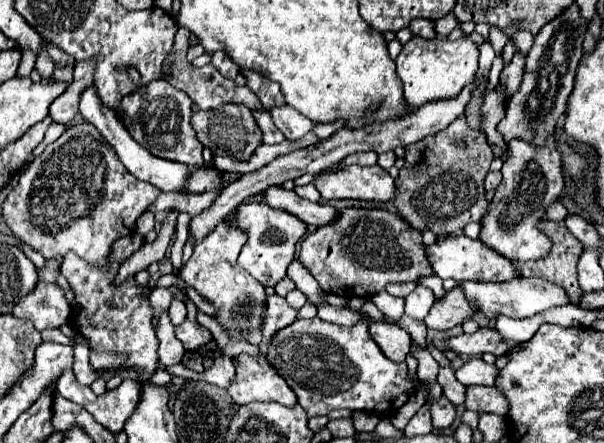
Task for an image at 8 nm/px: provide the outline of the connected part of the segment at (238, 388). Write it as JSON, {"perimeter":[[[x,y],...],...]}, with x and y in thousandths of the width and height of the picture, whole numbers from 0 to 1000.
{"perimeter":[[[396,801],[392,851],[389,865],[379,874],[379,887],[392,914],[412,914],[419,905],[455,905],[472,919],[492,914],[492,892],[442,819],[439,801]]]}

